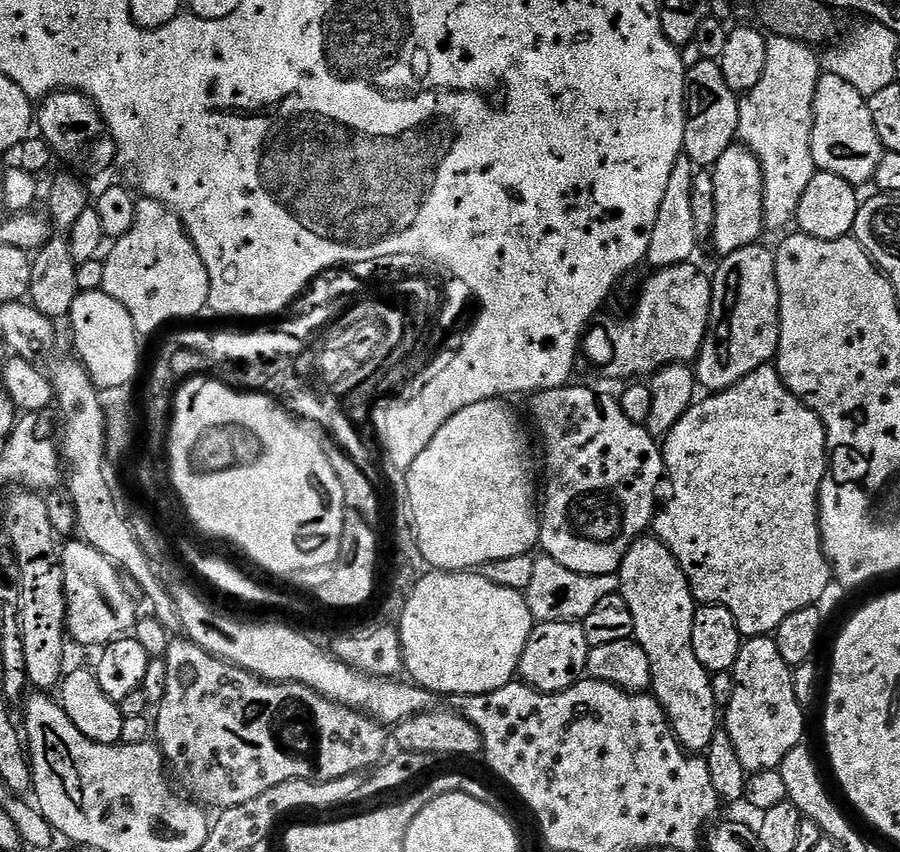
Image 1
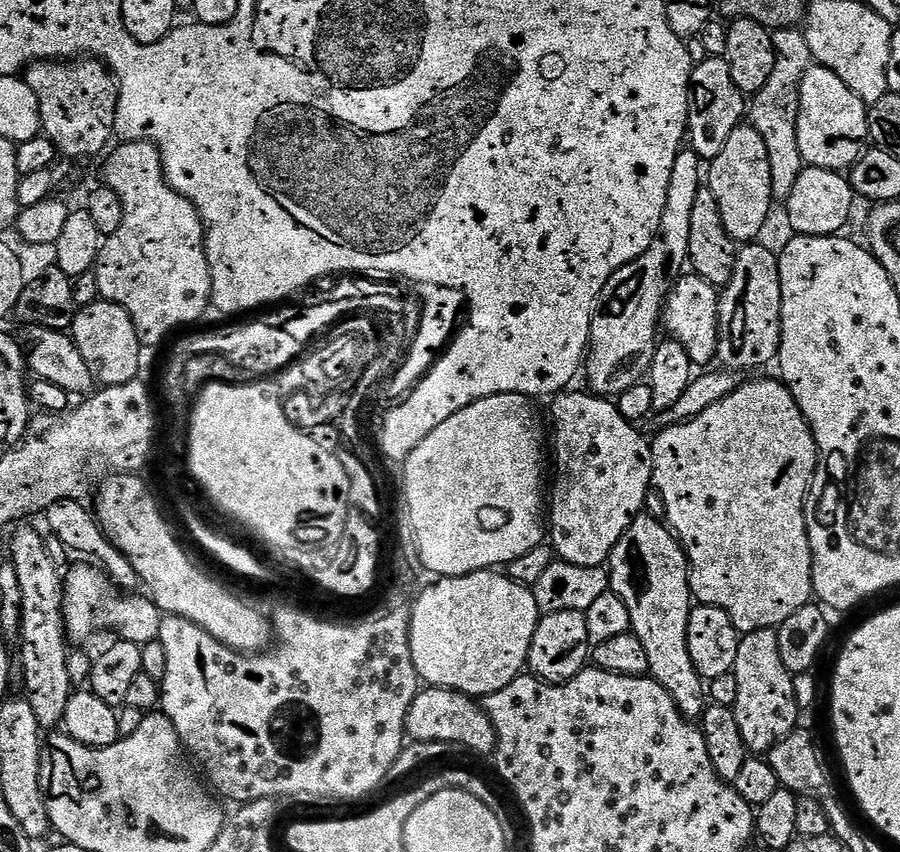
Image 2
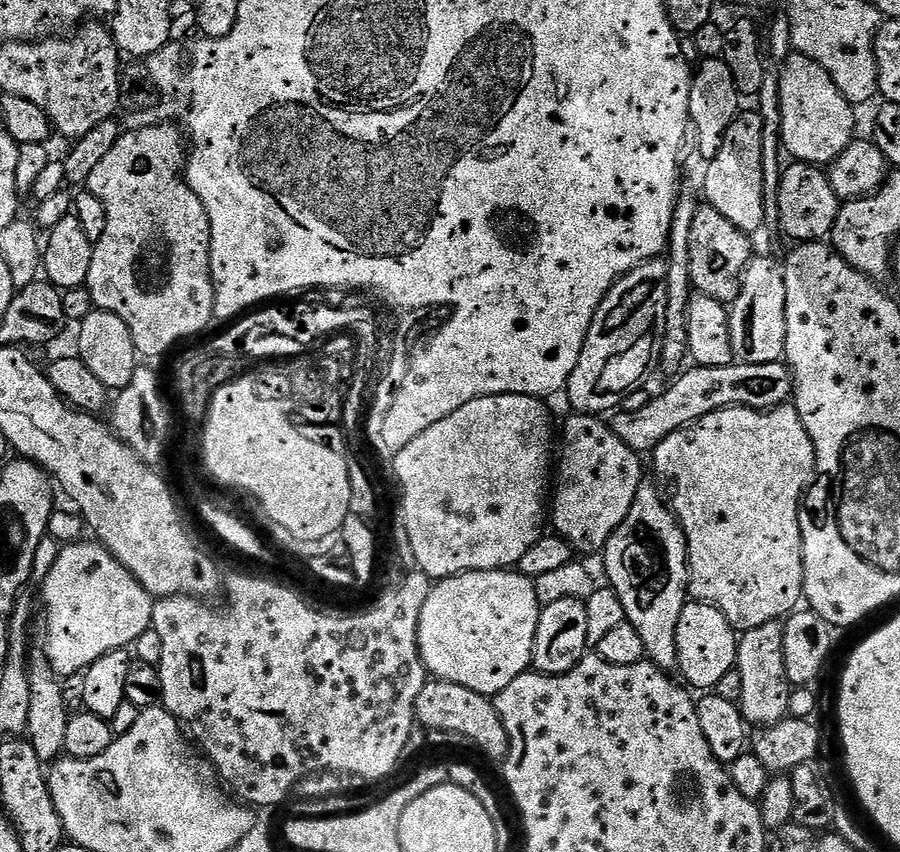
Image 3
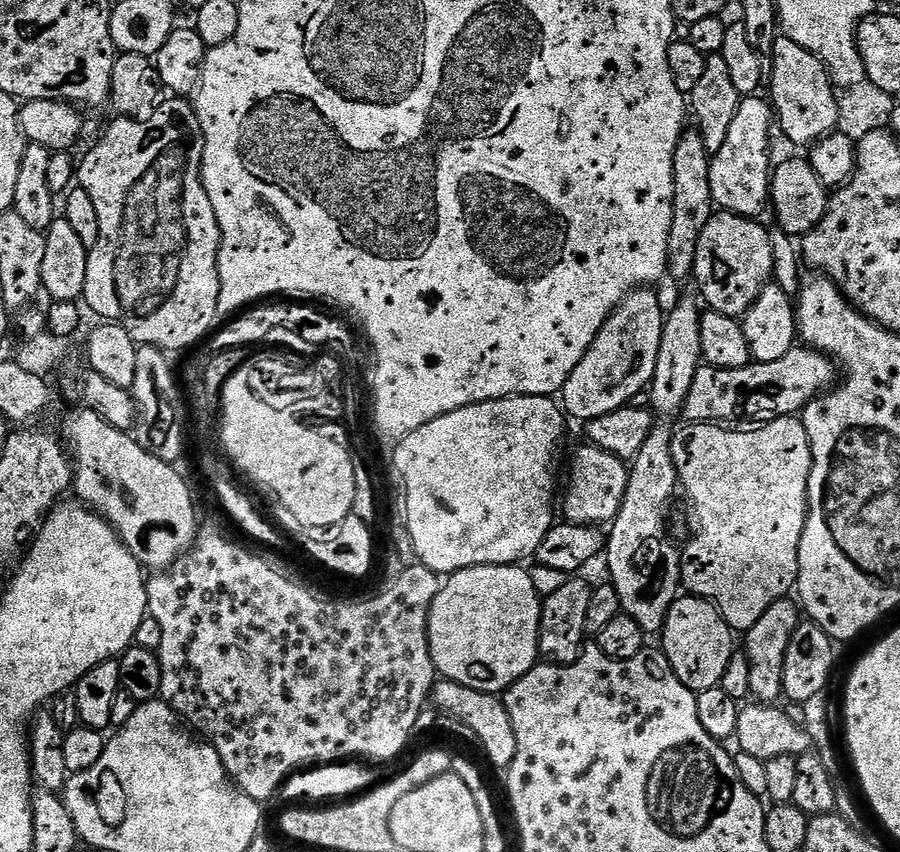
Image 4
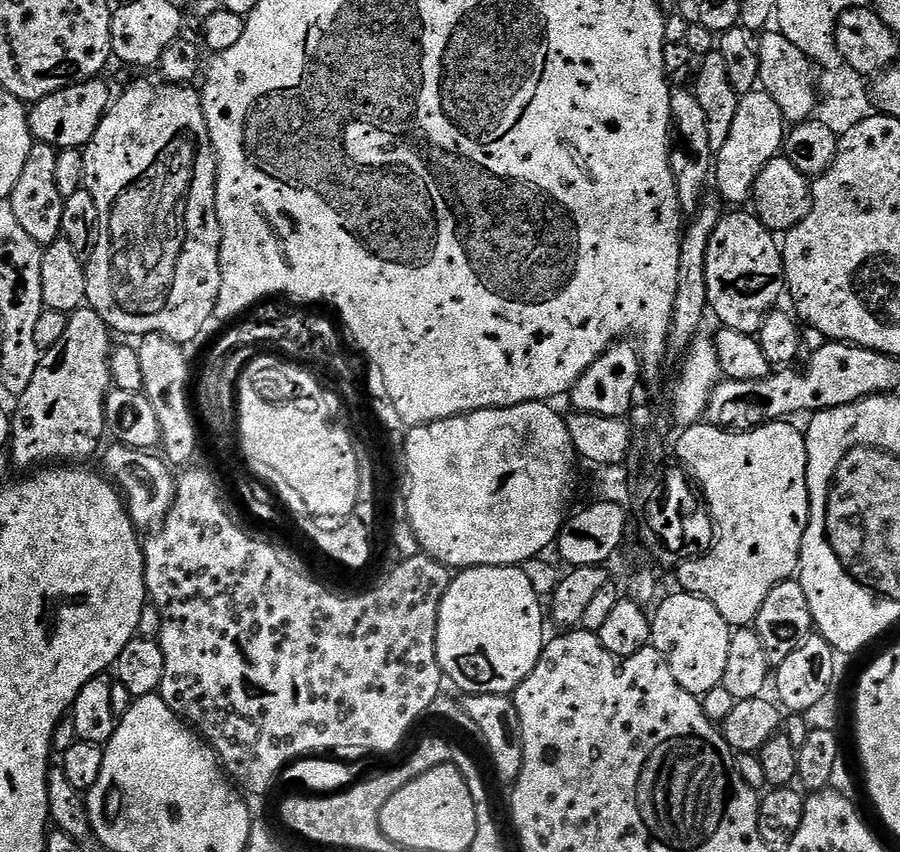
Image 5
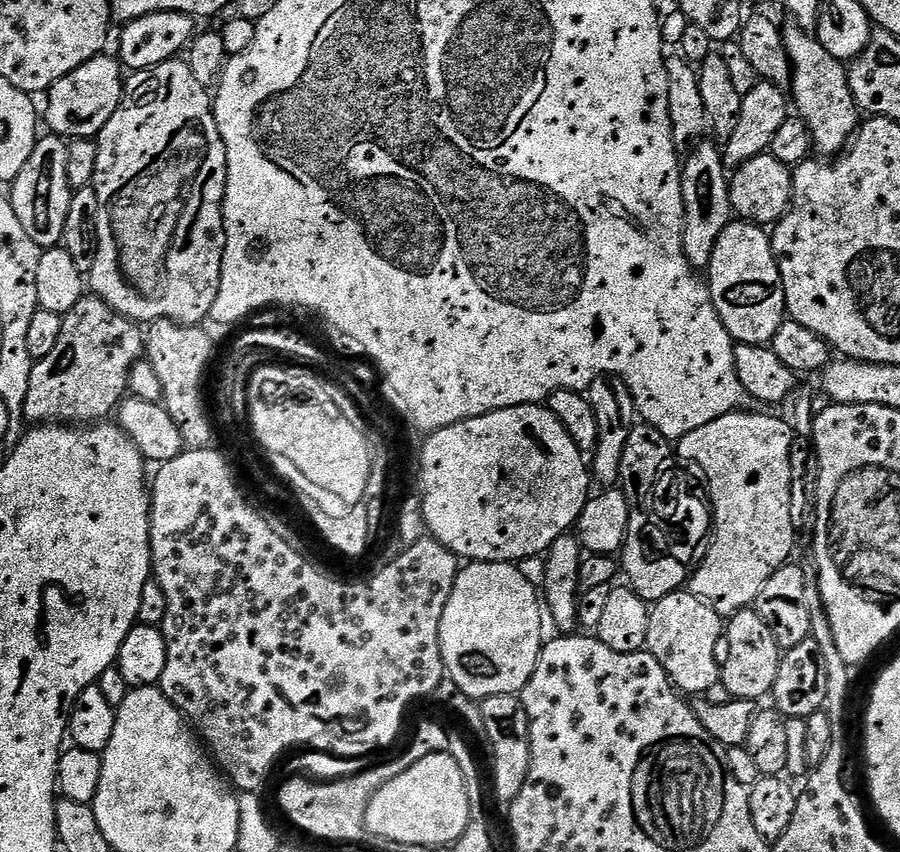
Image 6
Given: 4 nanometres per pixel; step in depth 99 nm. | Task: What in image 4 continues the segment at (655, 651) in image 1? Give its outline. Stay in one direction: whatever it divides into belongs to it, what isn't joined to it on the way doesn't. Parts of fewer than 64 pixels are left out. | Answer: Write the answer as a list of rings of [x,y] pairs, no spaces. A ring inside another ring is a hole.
[[[684,296],[671,309],[667,309],[662,326],[662,346],[658,346],[658,366],[650,385],[650,408],[659,419],[653,423],[642,450],[630,461],[630,475],[626,498],[606,536],[606,557],[610,582],[618,590],[623,615],[634,618],[645,634],[663,633],[666,614],[681,591],[680,553],[672,540],[668,540],[668,507],[672,495],[678,492],[678,477],[672,453],[674,423],[668,416],[679,417],[688,401],[694,374],[702,366],[701,305],[692,296]]]

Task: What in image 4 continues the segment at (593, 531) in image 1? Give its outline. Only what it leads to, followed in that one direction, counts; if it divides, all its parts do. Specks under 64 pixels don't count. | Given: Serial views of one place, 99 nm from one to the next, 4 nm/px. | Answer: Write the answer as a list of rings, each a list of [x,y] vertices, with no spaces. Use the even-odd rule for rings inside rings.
[[[583,446],[576,452],[572,460],[572,473],[568,476],[568,493],[563,493],[563,519],[569,524],[591,524],[608,526],[616,519],[622,506],[622,498],[626,498],[626,486],[630,468],[614,454],[606,454],[606,450],[598,450],[591,446]]]

